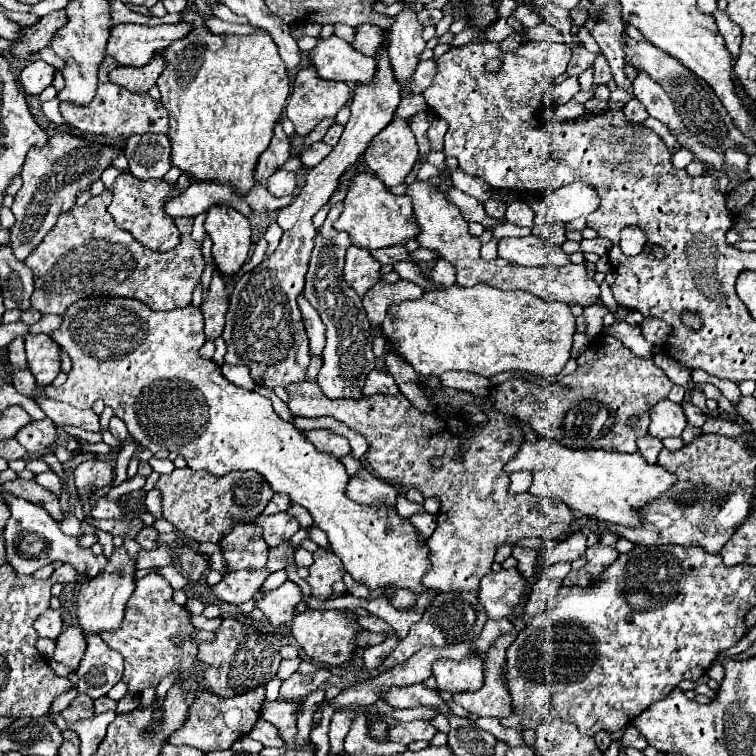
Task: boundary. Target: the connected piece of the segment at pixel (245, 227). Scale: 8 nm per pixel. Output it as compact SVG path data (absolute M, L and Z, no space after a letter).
M212 206L208 210L204 230L212 240L212 258L220 274L226 278L238 274L252 244L250 222L232 208Z

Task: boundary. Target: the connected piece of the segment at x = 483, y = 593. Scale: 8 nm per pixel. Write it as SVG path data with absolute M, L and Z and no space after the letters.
M516 568L490 572L480 580L478 598L488 614L488 618L508 618L514 608L520 604L526 588L526 580Z

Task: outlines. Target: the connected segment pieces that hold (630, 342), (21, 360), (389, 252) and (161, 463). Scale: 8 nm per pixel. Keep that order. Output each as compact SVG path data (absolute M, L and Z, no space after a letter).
M614 322L614 324L606 326L606 334L624 342L624 346L630 348L640 358L650 358L652 356L652 344L644 340L638 326L628 326L626 322Z
M18 336L8 344L8 358L14 366L26 368L26 354L24 354L24 338Z
M390 246L390 248L386 248L386 250L374 250L372 256L374 256L380 264L390 264L390 266L394 266L396 262L402 262L402 260L412 262L412 256L410 256L410 252L408 252L404 246Z
M152 458L148 464L150 464L150 466L152 466L152 470L154 470L154 472L158 472L158 474L170 474L170 472L175 468L173 462L168 458Z

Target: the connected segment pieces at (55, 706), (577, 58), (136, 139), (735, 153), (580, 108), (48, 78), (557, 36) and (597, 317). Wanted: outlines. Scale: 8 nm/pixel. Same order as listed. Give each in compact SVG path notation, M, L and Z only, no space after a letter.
M72 688L72 690L66 690L66 694L60 694L54 702L52 702L52 706L50 706L50 712L62 712L72 700L74 700L74 696L78 694L78 690L76 688Z
M574 46L566 74L568 74L568 76L576 76L576 74L584 72L584 70L594 62L594 58L597 58L599 55L601 55L601 52L592 53L588 52L586 48L582 48L582 46Z
M138 134L126 140L128 170L140 180L162 180L170 170L170 142L166 134Z
M728 150L726 152L726 164L728 166L734 166L734 168L740 168L740 170L746 170L748 166L748 154L742 154L742 150Z
M570 100L568 104L558 106L552 114L554 114L554 116L552 116L554 120L556 120L556 118L558 118L558 120L564 120L564 118L576 118L576 116L584 114L584 104L576 102L576 100Z
M36 60L24 68L20 74L20 84L28 94L40 94L44 88L48 88L54 80L56 68L46 64L44 60Z
M540 22L536 28L532 30L526 30L526 38L528 40L548 40L548 42L564 42L562 34L550 26L548 22Z
M604 304L584 308L583 315L587 326L585 333L588 337L592 339L602 332L603 318L607 313L607 307Z

